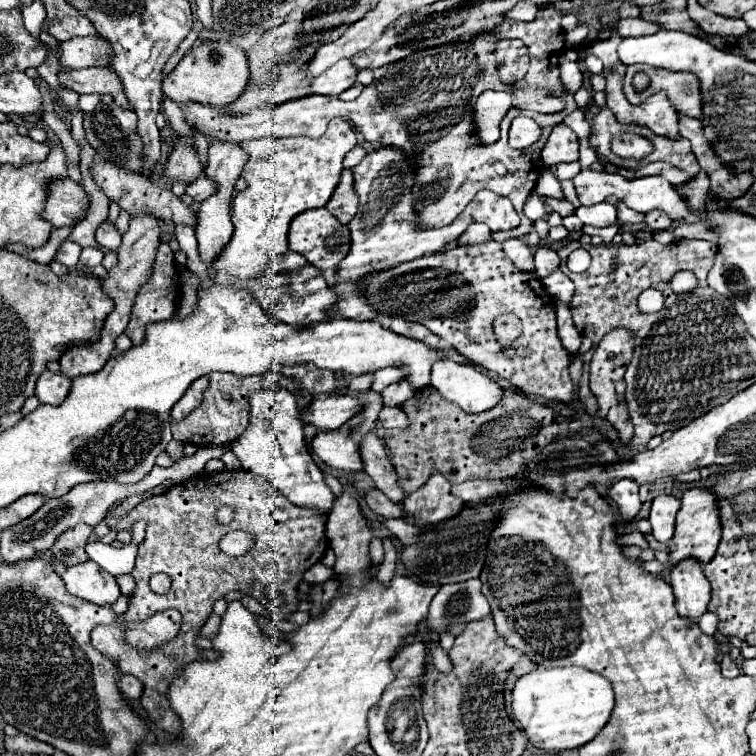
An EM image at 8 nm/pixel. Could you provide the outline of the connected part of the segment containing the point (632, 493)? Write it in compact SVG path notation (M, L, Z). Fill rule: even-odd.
M621 480L621 482L613 484L613 490L609 490L609 496L619 506L621 520L625 524L633 522L635 516L637 516L637 512L639 512L639 508L641 508L637 484L633 484L633 480Z

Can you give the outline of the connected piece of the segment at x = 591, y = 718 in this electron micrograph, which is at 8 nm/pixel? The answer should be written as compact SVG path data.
M569 666L569 668L537 668L515 682L513 688L513 716L529 732L527 740L541 750L561 752L587 744L609 722L615 706L613 686L597 672Z

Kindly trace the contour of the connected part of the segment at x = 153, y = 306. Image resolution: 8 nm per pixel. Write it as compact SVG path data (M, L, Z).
M161 244L159 252L157 252L157 262L153 266L153 274L151 278L141 286L137 298L135 298L135 306L131 312L131 320L125 328L125 334L131 338L133 346L141 344L145 340L145 326L151 322L163 322L163 320L171 320L175 316L177 310L177 294L179 294L179 272L177 272L177 264L173 260L173 252L169 248L169 244Z

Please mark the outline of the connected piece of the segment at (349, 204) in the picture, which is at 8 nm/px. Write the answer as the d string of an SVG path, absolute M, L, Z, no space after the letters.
M343 170L341 172L341 180L329 200L329 204L325 206L341 224L349 224L349 220L355 216L357 212L357 194L353 192L353 174L351 170Z

